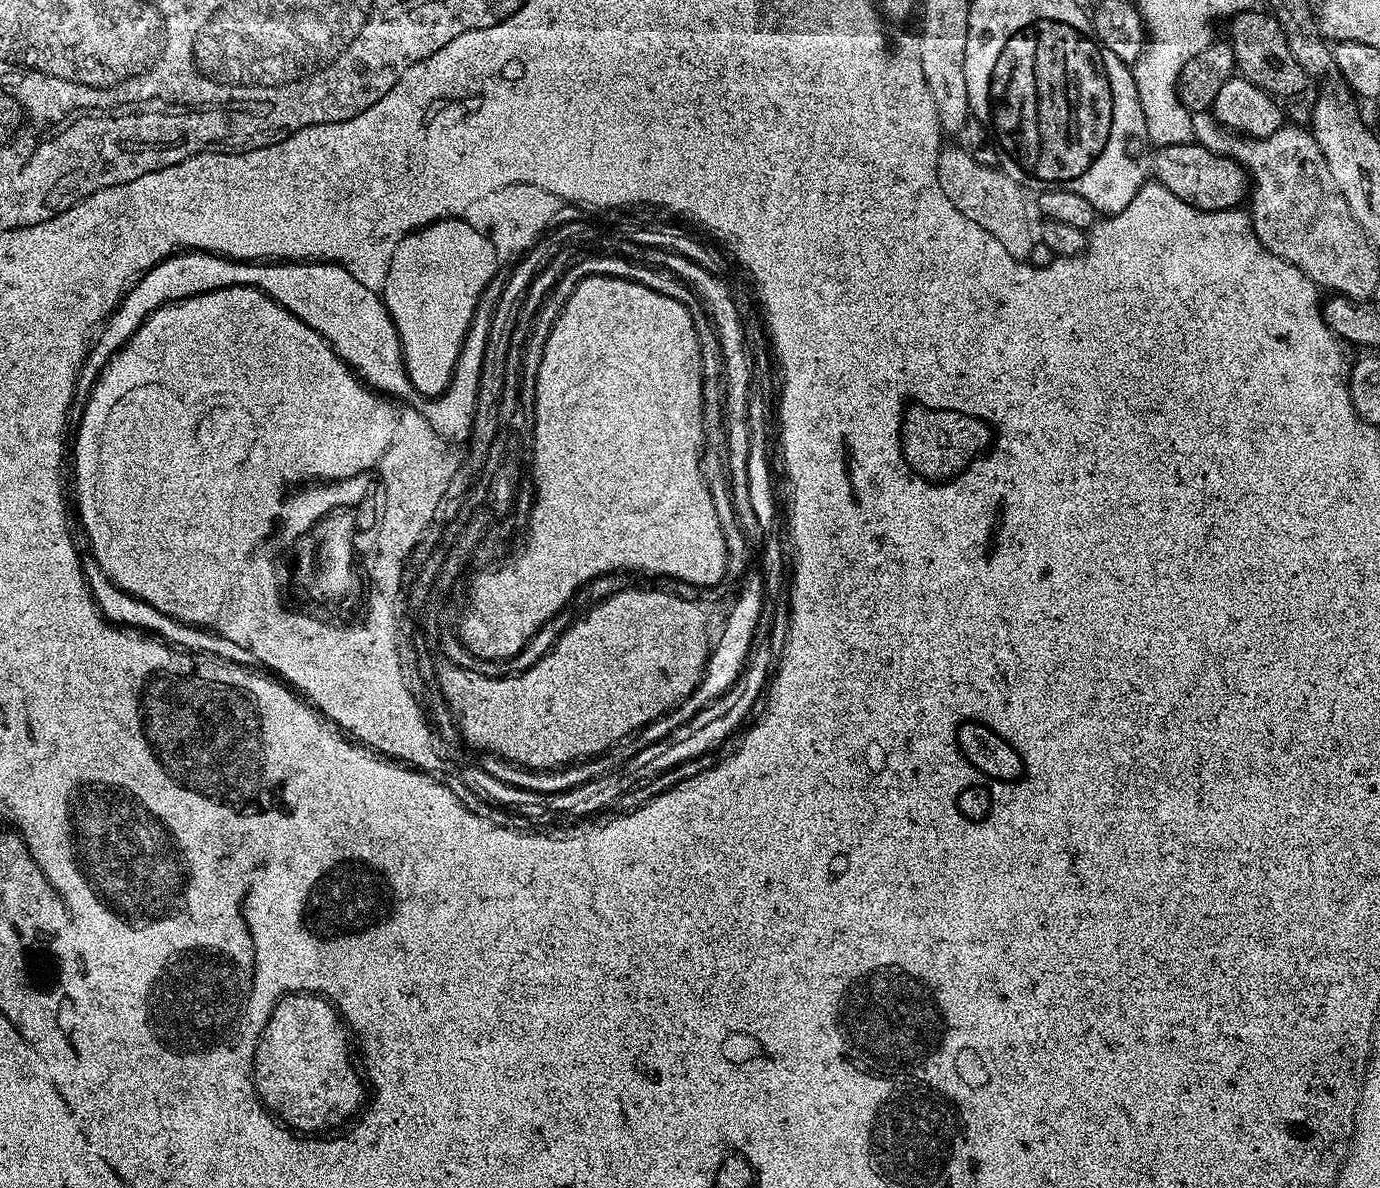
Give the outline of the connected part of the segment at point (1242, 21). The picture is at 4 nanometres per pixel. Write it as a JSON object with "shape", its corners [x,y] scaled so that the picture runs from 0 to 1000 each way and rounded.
{"shape":[[[910,9],[899,10],[891,17],[893,20],[891,36],[894,42],[898,63],[902,64],[915,77],[921,77],[925,82],[939,81],[944,76],[946,69],[943,56],[938,51],[938,46],[935,45],[929,24],[924,15],[918,9]]]}

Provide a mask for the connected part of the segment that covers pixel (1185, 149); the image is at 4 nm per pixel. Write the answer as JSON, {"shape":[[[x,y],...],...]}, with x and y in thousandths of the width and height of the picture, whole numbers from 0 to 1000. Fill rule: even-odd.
{"shape":[[[862,120],[854,123],[846,123],[840,129],[842,133],[842,138],[836,138],[836,146],[842,146],[840,154],[846,157],[846,159],[854,167],[857,167],[857,170],[859,170],[866,175],[870,175],[875,178],[886,178],[893,177],[896,174],[896,172],[899,168],[902,168],[903,162],[906,158],[906,148],[901,138],[896,137],[891,131],[883,131],[882,128],[878,128],[876,125]]]}

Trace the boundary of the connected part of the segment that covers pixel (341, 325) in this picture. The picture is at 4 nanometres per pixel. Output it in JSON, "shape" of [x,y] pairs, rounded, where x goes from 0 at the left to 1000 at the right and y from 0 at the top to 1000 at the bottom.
{"shape":[[[217,221],[217,232],[223,232],[222,274],[238,287],[267,327],[290,338],[301,338],[304,334],[302,322],[295,311],[293,290],[289,285],[278,248],[273,243],[272,246],[266,242],[255,229],[257,228],[249,222]]]}

